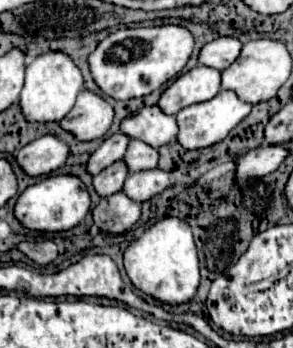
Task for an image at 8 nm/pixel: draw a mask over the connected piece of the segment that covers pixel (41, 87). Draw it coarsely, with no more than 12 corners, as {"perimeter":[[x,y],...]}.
{"perimeter":[[64,52],[26,68],[20,110],[28,122],[60,122],[82,90]]}

